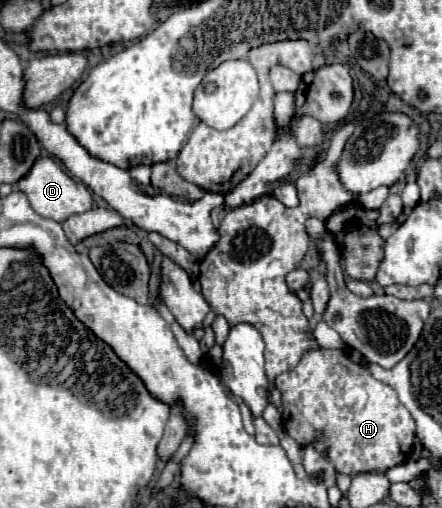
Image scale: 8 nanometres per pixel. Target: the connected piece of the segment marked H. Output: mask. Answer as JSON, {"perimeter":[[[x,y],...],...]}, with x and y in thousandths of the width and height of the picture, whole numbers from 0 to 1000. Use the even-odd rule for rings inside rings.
{"perimeter":[[[713,687],[681,715],[622,746],[640,778],[649,852],[686,880],[708,872],[735,888],[767,931],[790,939],[857,931],[921,907],[934,880],[939,829],[907,797],[898,774],[853,750],[826,722],[799,715],[771,687]],[[731,848],[744,864],[731,864]]]}

